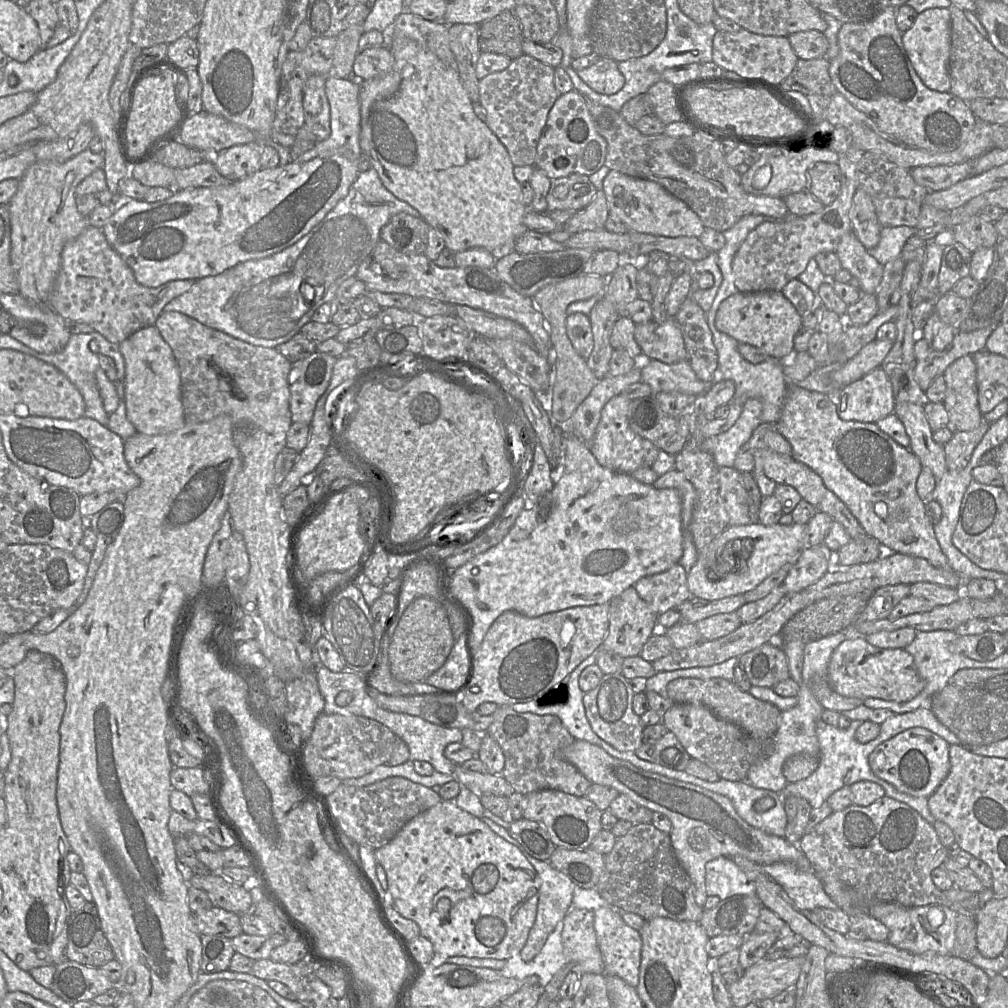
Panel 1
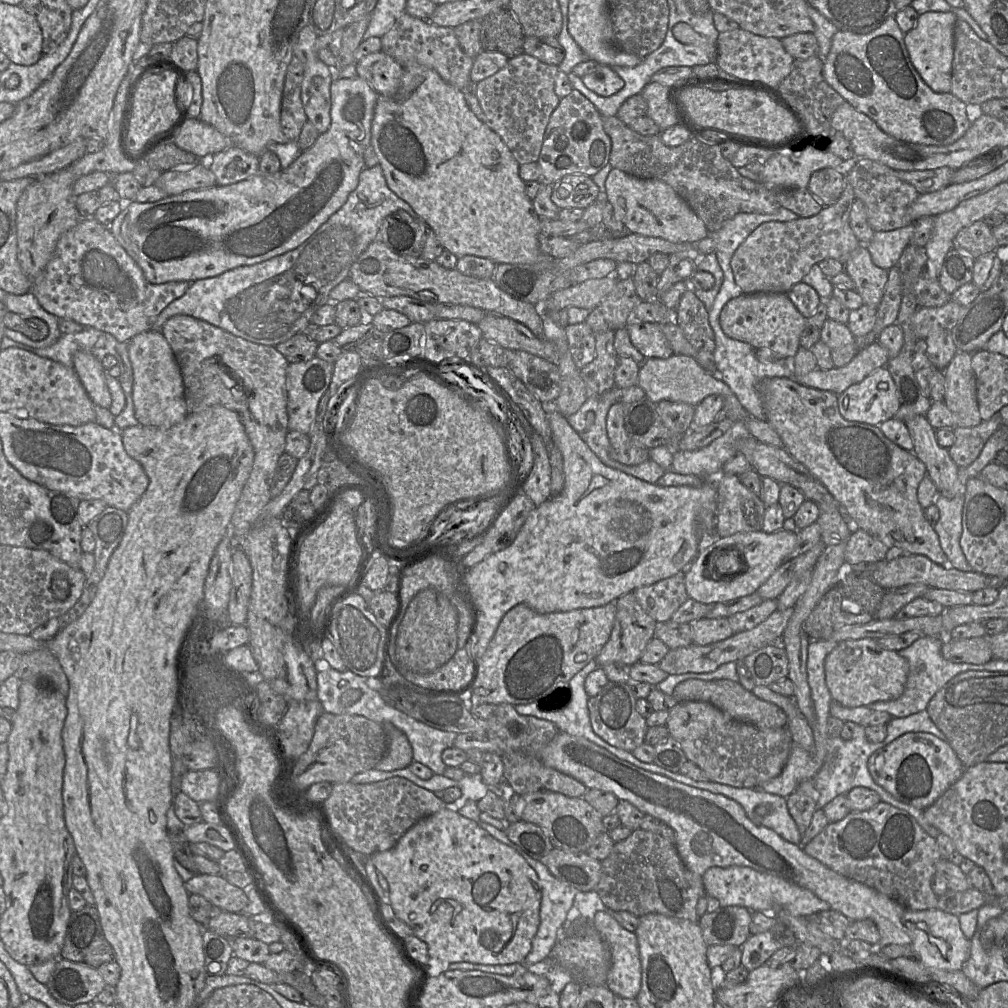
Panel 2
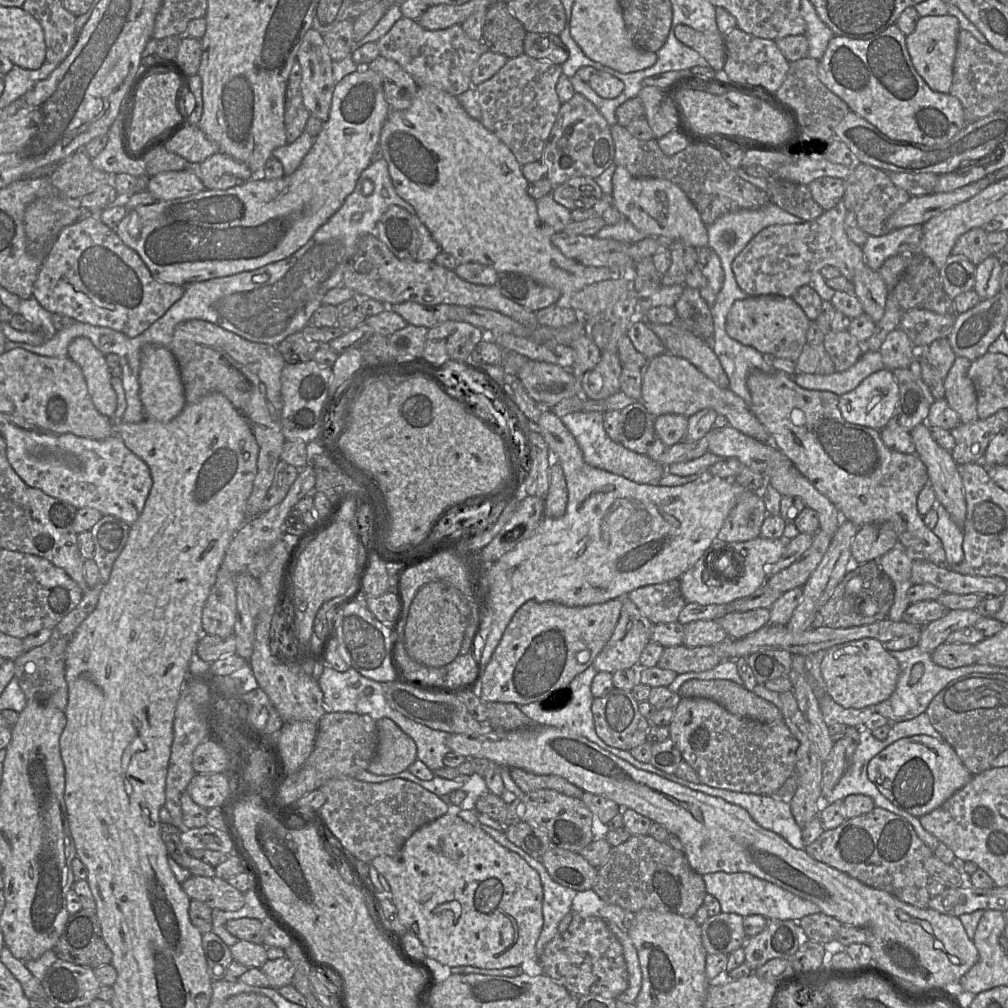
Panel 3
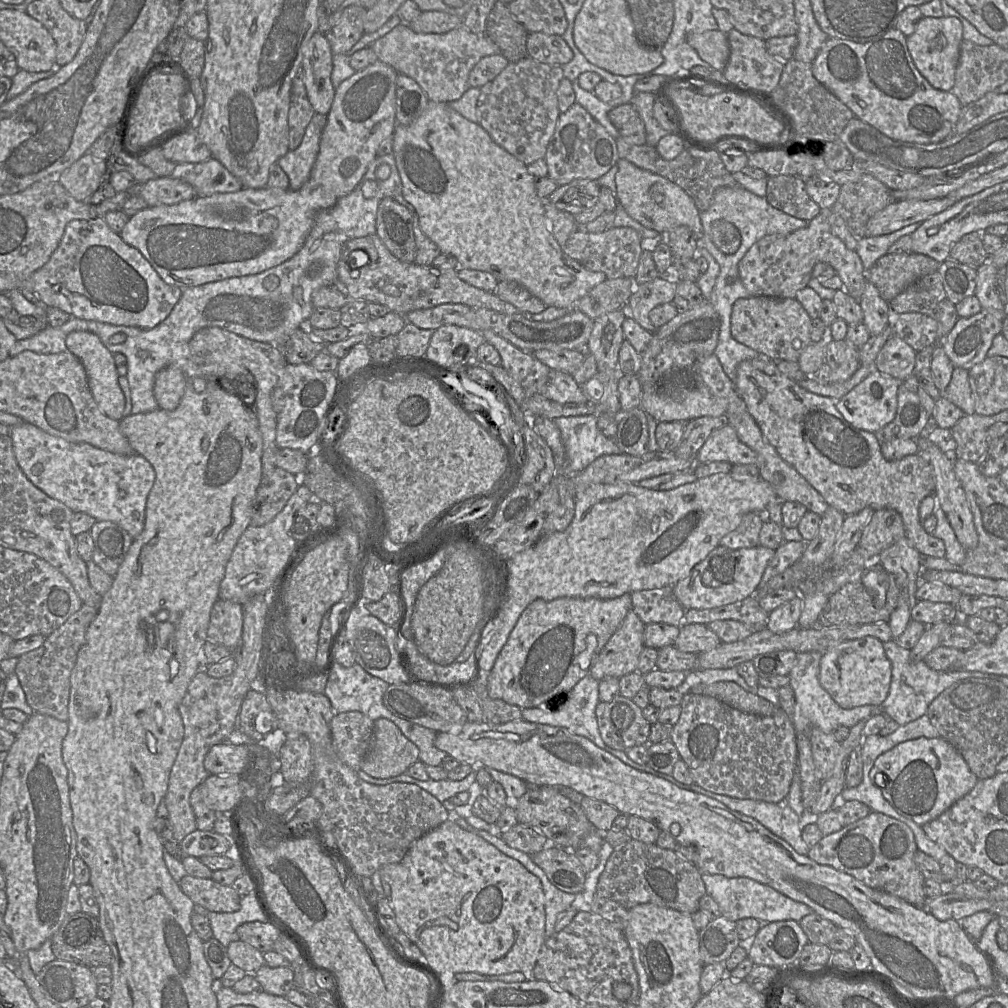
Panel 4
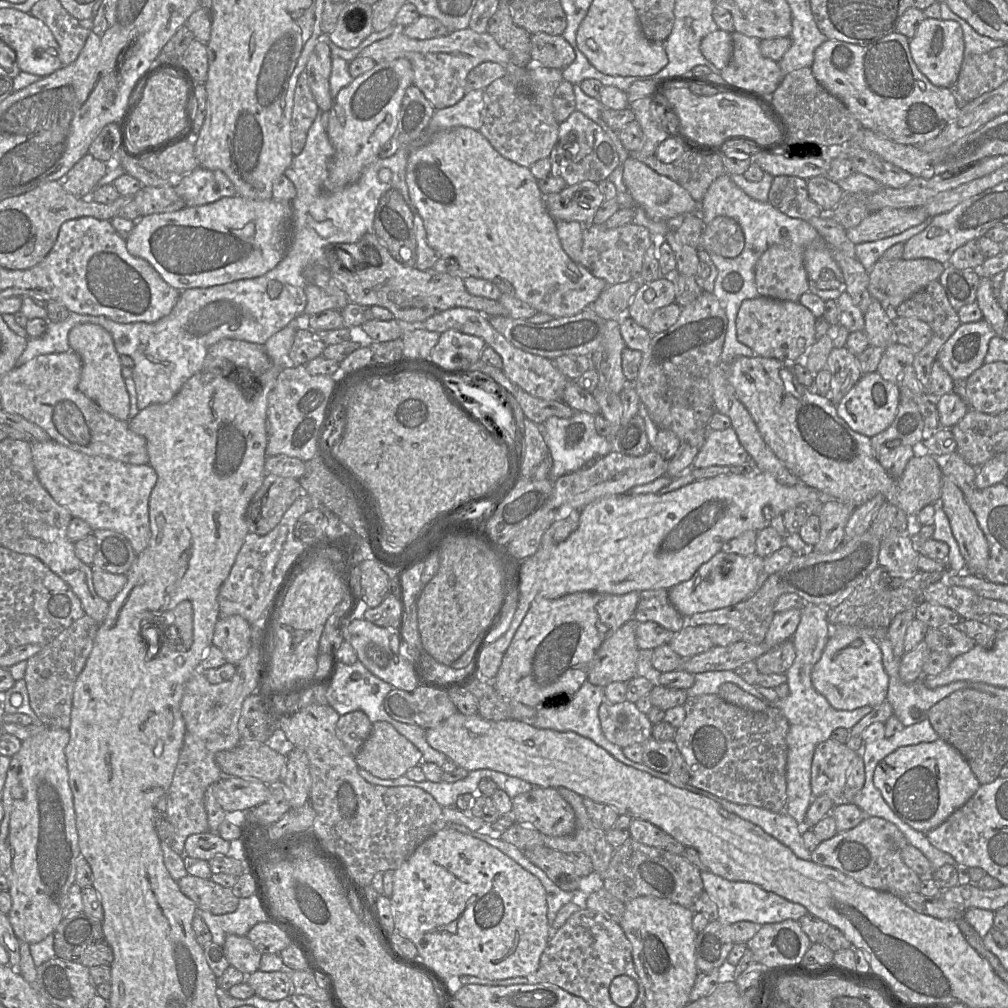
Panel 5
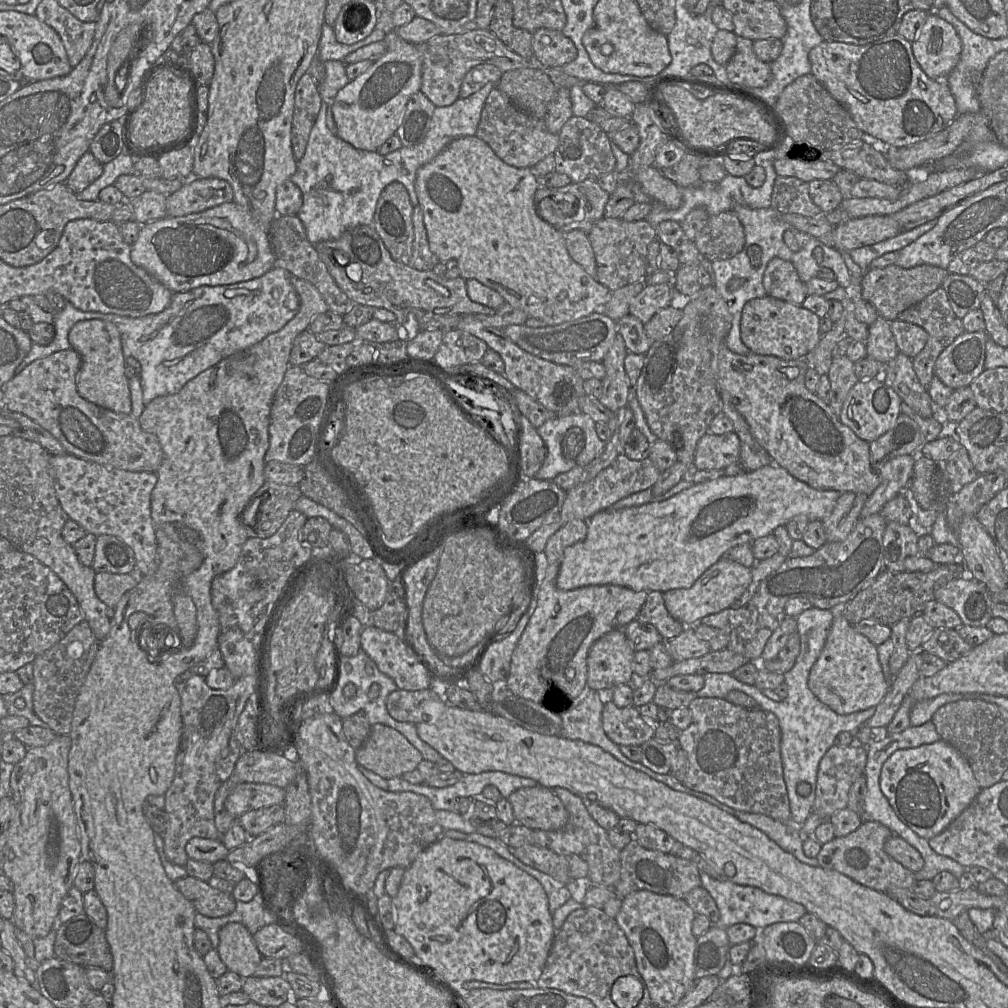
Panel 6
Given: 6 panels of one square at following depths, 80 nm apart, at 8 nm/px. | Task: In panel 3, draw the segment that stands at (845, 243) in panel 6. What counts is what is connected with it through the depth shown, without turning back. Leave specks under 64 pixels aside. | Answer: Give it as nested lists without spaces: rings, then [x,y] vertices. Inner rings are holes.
[[[989,175],[951,192],[911,197],[888,218],[887,227],[896,230],[909,225],[923,225],[931,218],[974,197],[993,182],[993,175]]]

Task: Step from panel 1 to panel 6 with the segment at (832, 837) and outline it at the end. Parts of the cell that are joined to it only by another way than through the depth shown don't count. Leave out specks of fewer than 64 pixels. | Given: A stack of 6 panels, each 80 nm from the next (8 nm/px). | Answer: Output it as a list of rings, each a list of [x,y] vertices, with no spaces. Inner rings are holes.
[[[864,819],[854,832],[835,837],[823,844],[816,859],[820,867],[836,870],[855,882],[879,892],[886,893],[889,889],[911,889],[916,881],[914,873],[884,851],[884,843],[892,835],[893,833],[881,823]]]

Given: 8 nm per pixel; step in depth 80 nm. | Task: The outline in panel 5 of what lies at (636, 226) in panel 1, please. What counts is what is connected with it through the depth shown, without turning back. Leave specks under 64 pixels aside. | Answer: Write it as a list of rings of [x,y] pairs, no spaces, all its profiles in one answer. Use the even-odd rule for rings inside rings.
[[[629,157],[623,164],[623,182],[633,203],[641,207],[648,218],[653,221],[668,221],[679,215],[698,213],[699,204],[689,192],[667,176],[658,174],[655,170]]]

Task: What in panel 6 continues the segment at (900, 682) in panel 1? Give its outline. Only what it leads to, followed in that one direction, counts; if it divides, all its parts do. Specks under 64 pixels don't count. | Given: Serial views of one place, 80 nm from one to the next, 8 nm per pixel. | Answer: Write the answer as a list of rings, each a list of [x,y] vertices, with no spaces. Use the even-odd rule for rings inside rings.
[[[834,611],[825,646],[809,673],[808,687],[822,703],[839,715],[876,707],[890,688],[890,681],[882,672],[877,646],[858,633],[841,611]]]

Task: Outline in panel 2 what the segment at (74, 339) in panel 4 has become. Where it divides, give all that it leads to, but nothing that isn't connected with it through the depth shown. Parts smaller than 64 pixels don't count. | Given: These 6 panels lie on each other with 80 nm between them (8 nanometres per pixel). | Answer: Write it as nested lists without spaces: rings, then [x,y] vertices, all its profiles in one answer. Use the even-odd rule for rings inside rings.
[[[77,351],[73,356],[73,368],[88,396],[96,406],[109,409],[112,398],[105,381],[105,369],[93,354]]]

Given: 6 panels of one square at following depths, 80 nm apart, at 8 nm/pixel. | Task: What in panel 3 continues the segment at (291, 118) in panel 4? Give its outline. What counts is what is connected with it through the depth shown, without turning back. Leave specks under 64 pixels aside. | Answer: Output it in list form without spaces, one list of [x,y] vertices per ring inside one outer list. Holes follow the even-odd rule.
[[[297,61],[291,69],[285,95],[284,124],[287,143],[294,142],[304,132],[310,117],[310,112],[303,102],[301,81],[302,68]]]

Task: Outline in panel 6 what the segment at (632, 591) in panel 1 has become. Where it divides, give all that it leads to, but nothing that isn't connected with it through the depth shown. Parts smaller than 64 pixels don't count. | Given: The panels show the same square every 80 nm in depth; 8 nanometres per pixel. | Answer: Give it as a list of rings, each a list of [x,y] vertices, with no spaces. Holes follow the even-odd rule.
[[[614,629],[597,639],[590,647],[587,656],[587,688],[608,694],[621,684],[635,681],[632,662],[635,651],[622,630]]]

